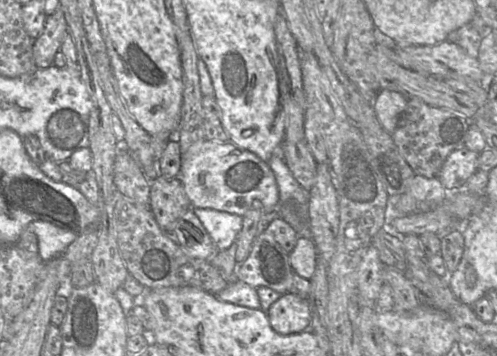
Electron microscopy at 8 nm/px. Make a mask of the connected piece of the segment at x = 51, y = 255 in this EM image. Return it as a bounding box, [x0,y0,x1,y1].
[28,221,78,263]

